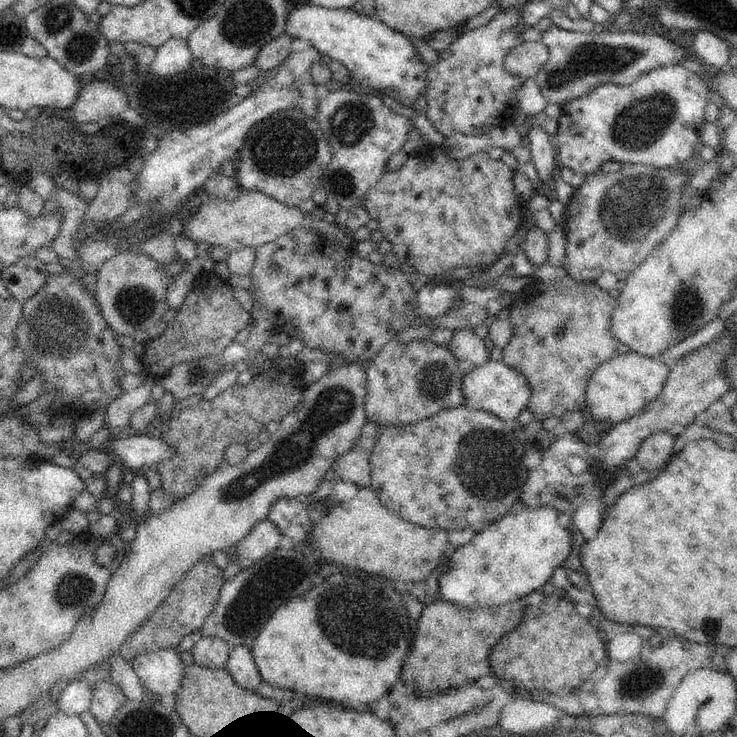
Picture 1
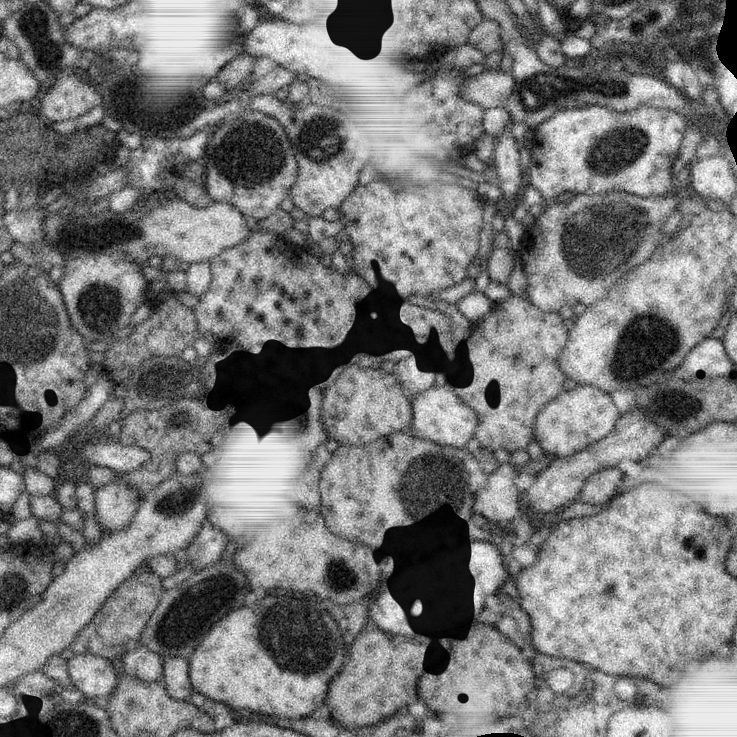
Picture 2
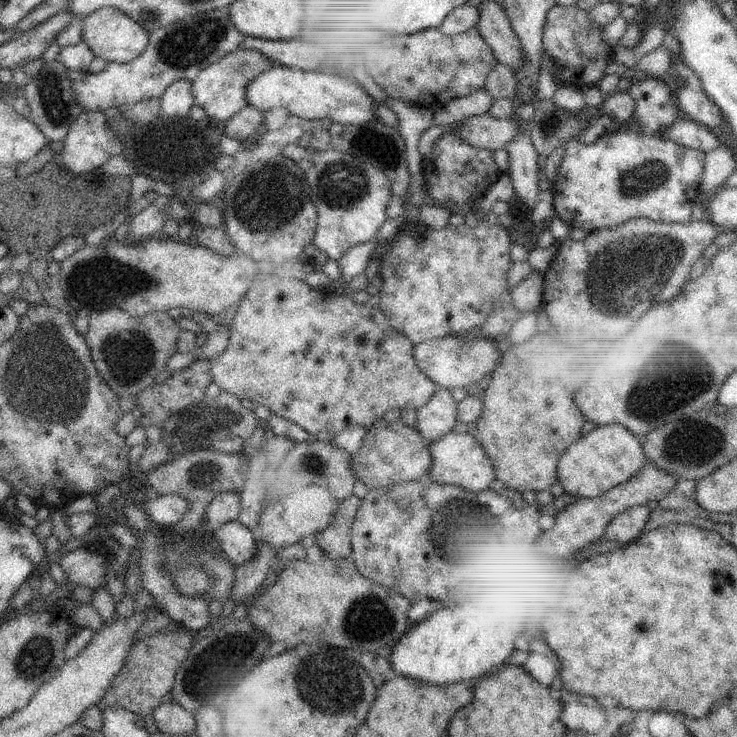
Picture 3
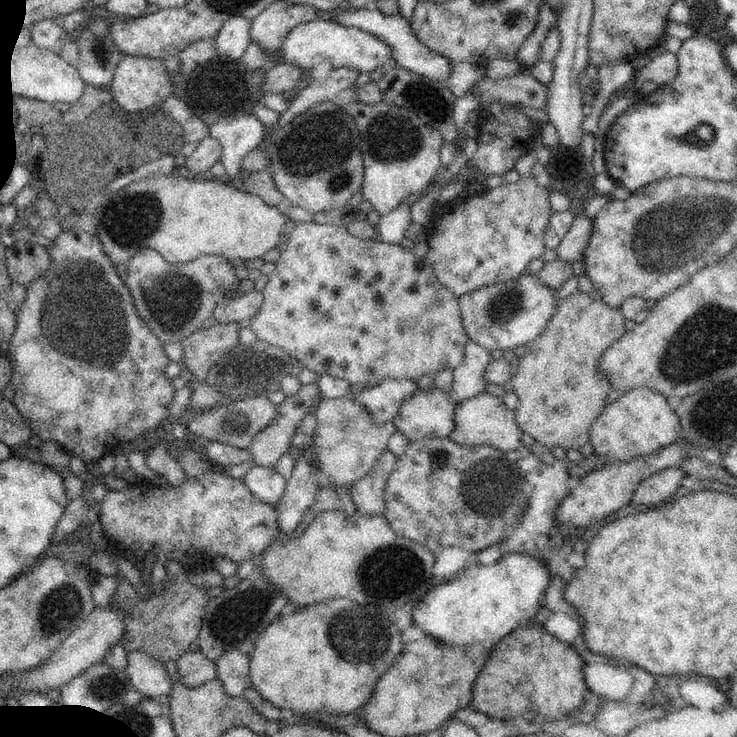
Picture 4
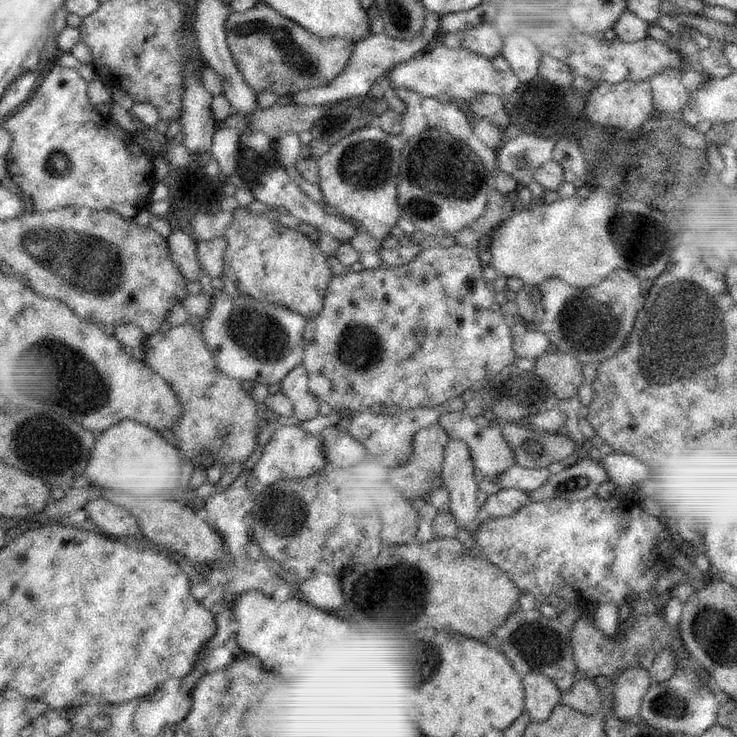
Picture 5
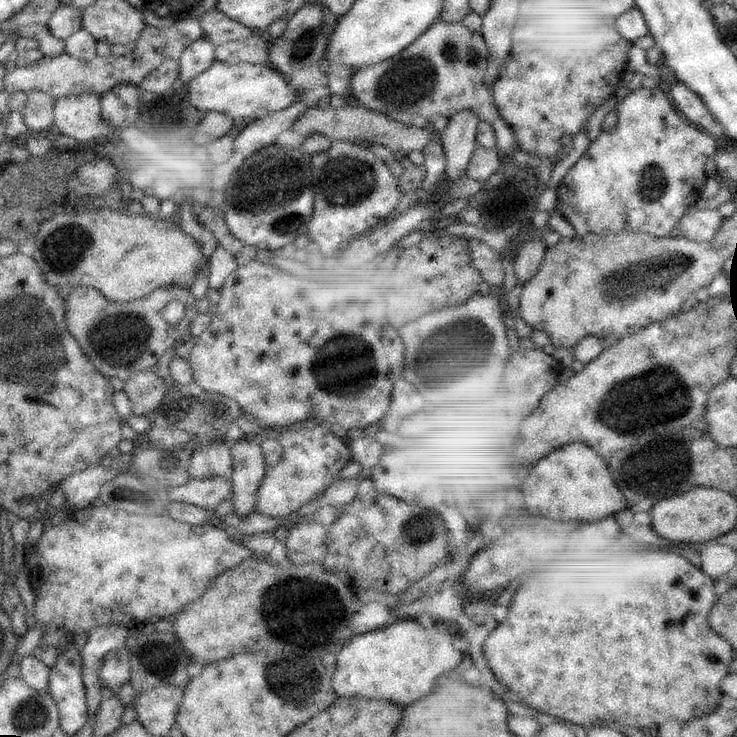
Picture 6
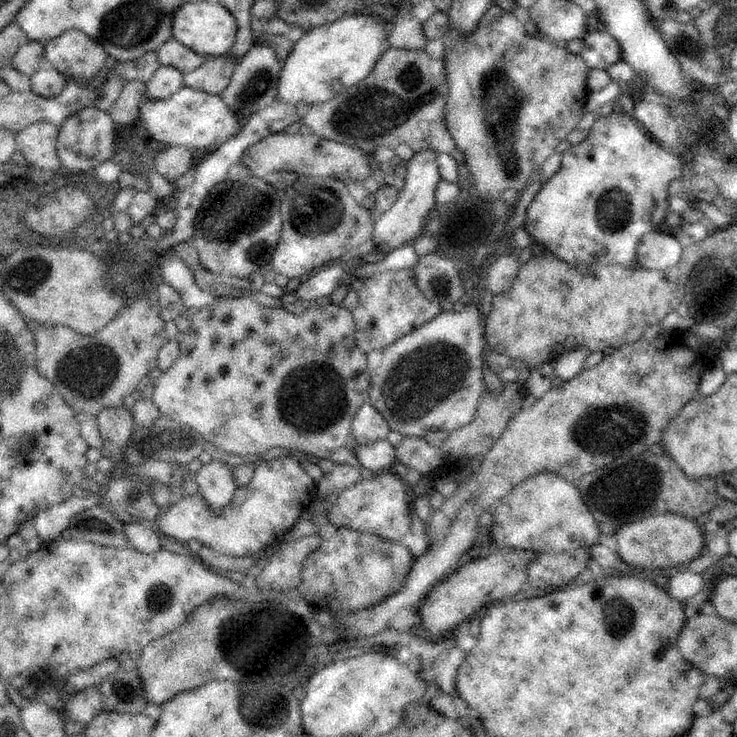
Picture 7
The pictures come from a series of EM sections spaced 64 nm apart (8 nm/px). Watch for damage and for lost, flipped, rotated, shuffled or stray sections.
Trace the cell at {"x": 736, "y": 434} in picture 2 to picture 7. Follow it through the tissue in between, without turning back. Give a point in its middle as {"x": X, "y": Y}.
{"x": 666, "y": 541}

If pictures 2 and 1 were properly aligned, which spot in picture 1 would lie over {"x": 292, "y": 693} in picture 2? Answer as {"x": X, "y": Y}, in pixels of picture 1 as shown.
{"x": 355, "y": 680}

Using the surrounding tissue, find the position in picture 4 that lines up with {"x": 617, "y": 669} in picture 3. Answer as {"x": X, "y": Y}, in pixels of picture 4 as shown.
{"x": 648, "y": 629}

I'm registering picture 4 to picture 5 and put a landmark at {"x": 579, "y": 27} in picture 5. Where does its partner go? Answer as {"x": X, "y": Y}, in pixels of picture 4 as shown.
{"x": 178, "y": 6}

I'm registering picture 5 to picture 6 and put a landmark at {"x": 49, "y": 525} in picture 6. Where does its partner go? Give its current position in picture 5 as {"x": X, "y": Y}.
{"x": 657, "y": 513}

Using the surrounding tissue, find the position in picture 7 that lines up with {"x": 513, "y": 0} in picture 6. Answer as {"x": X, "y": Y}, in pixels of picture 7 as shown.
{"x": 478, "y": 24}

